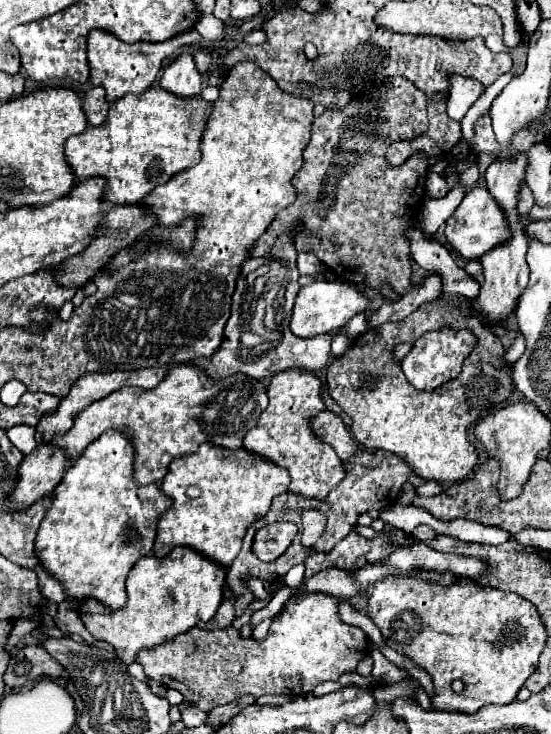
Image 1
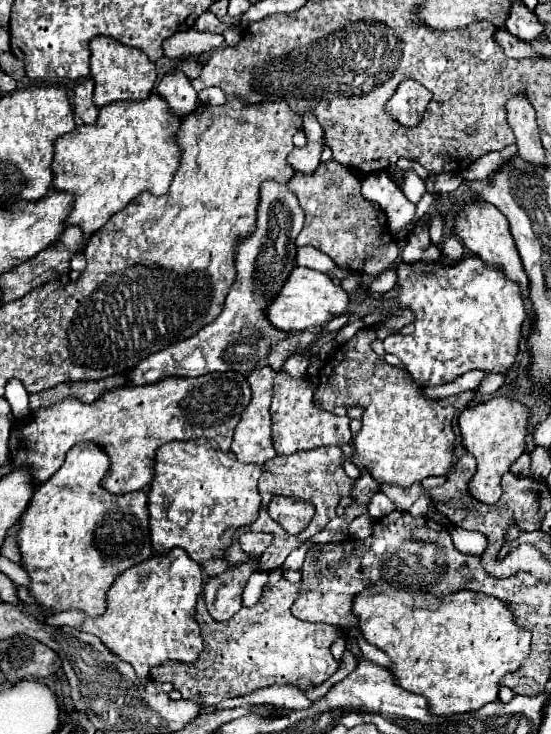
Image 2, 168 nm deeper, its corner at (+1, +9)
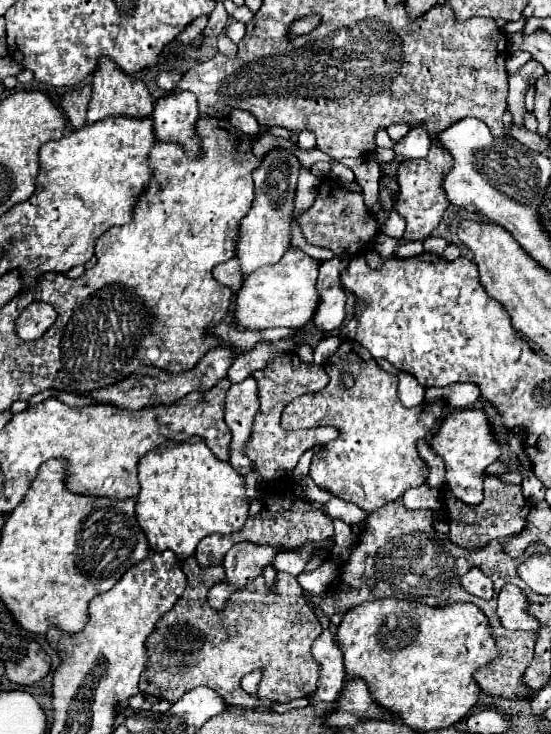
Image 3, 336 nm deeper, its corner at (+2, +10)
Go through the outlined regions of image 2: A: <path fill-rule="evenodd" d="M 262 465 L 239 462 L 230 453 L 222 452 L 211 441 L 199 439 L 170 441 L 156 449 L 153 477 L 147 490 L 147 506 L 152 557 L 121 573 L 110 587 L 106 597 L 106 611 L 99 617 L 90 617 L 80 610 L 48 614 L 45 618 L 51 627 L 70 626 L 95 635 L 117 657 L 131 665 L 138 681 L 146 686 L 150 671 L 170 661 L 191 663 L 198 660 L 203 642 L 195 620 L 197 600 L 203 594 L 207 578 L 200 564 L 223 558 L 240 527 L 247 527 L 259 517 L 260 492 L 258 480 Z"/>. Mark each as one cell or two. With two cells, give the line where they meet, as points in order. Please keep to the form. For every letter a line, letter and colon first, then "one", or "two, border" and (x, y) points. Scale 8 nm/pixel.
A: two, border (154, 553), (165, 553), (177, 546), (199, 564)

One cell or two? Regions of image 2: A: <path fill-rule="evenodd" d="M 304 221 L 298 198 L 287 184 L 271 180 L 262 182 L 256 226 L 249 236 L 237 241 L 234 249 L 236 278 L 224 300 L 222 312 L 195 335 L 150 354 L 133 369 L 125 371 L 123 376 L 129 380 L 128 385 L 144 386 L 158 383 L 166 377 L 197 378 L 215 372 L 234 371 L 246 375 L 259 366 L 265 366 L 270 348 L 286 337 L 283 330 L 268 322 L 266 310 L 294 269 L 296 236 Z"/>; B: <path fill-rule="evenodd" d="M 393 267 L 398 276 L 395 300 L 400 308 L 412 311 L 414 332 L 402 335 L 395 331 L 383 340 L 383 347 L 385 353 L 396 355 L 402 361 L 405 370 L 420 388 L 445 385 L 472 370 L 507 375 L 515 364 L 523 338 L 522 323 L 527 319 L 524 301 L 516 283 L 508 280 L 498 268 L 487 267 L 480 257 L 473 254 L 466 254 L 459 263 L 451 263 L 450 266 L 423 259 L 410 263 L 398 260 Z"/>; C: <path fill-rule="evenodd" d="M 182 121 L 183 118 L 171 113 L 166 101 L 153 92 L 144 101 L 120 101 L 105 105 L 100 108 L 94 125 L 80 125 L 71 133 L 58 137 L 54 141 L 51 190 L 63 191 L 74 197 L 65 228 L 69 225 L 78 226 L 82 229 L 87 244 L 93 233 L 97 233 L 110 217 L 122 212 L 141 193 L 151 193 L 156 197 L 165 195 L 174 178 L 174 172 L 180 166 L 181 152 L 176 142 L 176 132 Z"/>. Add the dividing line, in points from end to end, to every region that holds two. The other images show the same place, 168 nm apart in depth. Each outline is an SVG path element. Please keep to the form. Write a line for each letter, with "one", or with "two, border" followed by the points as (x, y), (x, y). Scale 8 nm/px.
A: one
B: one
C: one

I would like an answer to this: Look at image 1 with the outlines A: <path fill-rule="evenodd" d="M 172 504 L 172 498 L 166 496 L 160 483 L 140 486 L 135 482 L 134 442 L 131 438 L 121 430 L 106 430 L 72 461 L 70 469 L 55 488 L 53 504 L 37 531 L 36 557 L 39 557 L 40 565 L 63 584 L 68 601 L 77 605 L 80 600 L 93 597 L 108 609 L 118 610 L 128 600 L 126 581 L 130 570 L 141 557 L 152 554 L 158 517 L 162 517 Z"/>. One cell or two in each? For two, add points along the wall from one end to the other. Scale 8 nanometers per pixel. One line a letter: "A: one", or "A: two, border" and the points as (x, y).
A: one

